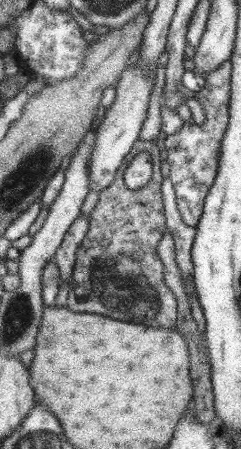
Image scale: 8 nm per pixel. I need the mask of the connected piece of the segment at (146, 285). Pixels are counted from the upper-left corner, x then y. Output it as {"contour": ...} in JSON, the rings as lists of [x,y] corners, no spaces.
{"contour":[[[138,141],[132,146],[128,158],[146,152],[151,157],[152,175],[149,182],[138,190],[127,189],[123,180],[125,164],[116,170],[115,180],[104,190],[98,192],[97,203],[90,210],[88,229],[83,240],[78,244],[74,256],[74,265],[70,274],[69,291],[66,306],[70,311],[105,314],[107,318],[117,318],[121,322],[143,324],[151,328],[169,328],[176,321],[176,300],[174,294],[165,286],[162,279],[162,264],[156,253],[157,242],[165,232],[166,220],[161,214],[159,173],[159,149],[151,141]]]}

